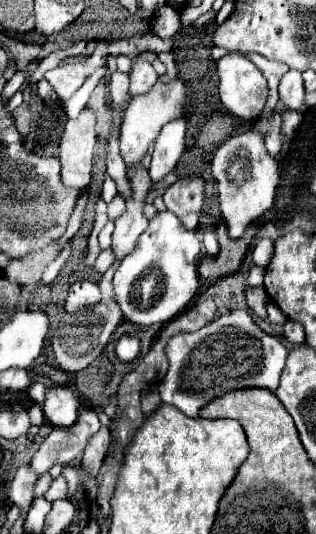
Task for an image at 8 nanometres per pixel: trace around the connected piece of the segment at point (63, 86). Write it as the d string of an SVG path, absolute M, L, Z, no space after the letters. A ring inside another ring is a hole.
M99 42L93 56L73 58L71 62L61 64L59 68L53 68L47 72L47 82L53 86L53 90L61 100L71 98L81 88L81 84L89 78L89 74L93 74L93 70L107 60L103 52L105 48L107 48L107 42Z

